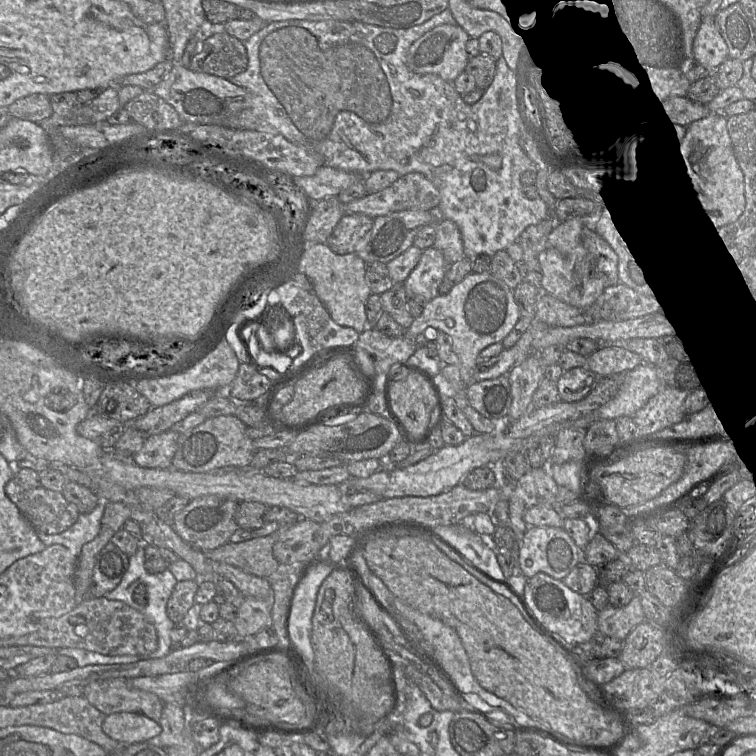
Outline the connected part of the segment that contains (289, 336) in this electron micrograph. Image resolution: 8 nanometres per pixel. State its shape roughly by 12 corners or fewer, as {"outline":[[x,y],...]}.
{"outline":[[282,304],[257,316],[272,339],[273,357],[295,343],[295,327]]}

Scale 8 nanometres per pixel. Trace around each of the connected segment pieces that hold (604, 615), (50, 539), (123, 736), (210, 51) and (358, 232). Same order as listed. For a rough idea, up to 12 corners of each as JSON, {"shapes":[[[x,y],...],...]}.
{"shapes":[[[639,595],[599,611],[598,636],[625,640],[646,621]],[[106,502],[80,513],[61,533],[37,532],[46,547],[61,544],[79,557],[99,533]],[[129,712],[105,716],[118,742],[146,742],[161,733],[154,720]],[[226,32],[204,40],[189,68],[228,79],[245,71],[244,43]],[[345,214],[326,244],[338,255],[355,253],[373,218]]]}

